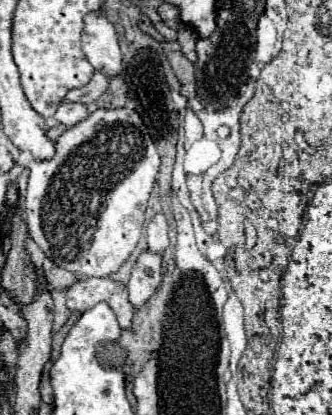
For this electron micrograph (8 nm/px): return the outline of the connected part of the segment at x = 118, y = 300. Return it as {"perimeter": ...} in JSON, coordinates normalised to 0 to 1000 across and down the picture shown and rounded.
{"perimeter":[[[265,667],[265,672],[235,672],[217,692],[199,701],[205,711],[205,745],[211,749],[265,749],[289,730],[319,725],[349,764],[367,793],[386,793],[404,764],[404,740],[386,725],[386,701],[367,682],[349,682],[337,672],[295,672],[295,667]]]}

